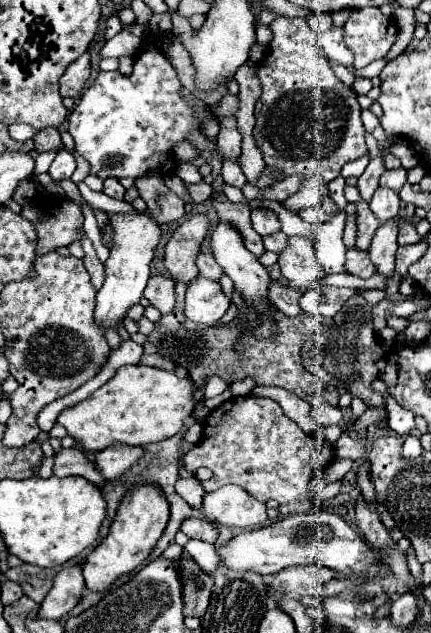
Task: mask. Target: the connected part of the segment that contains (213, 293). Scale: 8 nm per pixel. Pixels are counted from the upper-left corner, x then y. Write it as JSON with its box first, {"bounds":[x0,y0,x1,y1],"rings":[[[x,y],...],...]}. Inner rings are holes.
{"bounds":[184,277,230,327],"rings":[[[196,277],[186,293],[184,315],[194,323],[212,327],[222,319],[228,305],[230,301],[222,293],[220,283],[204,277]]]}

